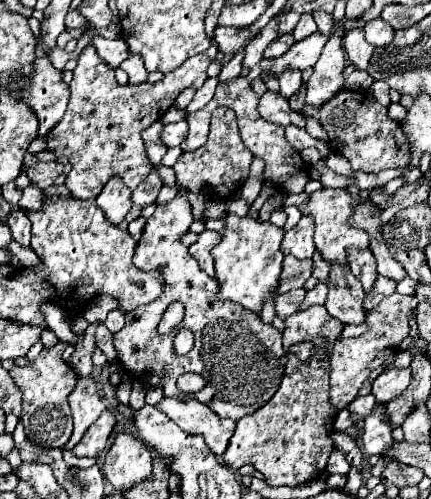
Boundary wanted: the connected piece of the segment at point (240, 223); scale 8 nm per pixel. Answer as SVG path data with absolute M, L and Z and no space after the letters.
M227 215L225 217L225 231L221 243L211 251L215 259L215 271L217 271L217 281L219 281L219 299L227 299L233 303L243 305L245 309L253 313L261 313L263 305L267 299L277 297L277 287L279 287L279 275L281 275L281 263L283 263L283 253L279 251L279 245L283 241L285 231L279 227L273 227L269 221L259 223L257 219L251 217L237 217L237 215Z

